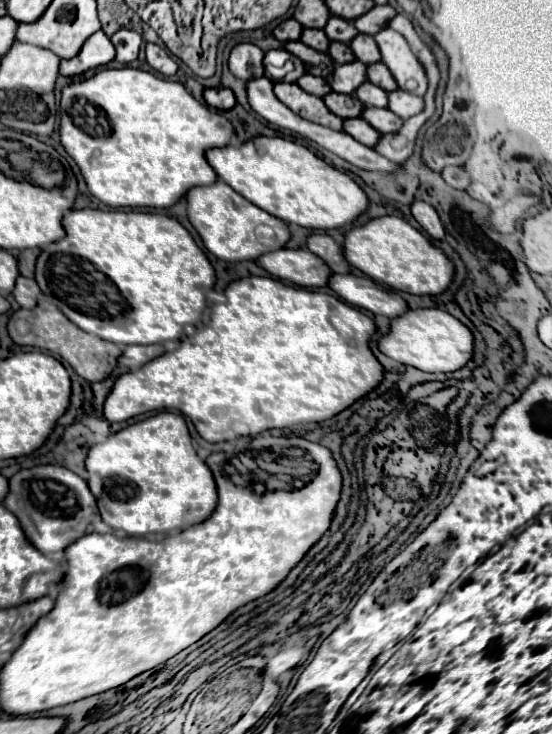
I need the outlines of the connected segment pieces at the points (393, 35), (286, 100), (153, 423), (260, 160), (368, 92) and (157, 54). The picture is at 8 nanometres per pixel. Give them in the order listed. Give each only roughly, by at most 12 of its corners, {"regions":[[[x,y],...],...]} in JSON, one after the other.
{"regions":[[[388,27],[372,37],[398,89],[422,95],[422,65]],[[274,83],[274,95],[296,115],[334,131],[342,119],[296,83]],[[162,411],[86,457],[102,521],[172,533],[218,501],[182,415]],[[304,145],[208,149],[218,179],[286,223],[334,229],[368,207]],[[364,81],[356,99],[366,107],[386,107],[386,93]],[[146,45],[146,61],[166,77],[174,75],[178,65],[162,47]]]}

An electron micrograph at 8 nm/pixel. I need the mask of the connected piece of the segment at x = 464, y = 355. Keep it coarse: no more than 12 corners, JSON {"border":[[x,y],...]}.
{"border":[[438,307],[390,321],[378,347],[430,373],[468,363],[472,333]]}

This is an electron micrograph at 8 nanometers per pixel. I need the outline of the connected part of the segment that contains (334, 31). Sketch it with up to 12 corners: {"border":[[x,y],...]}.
{"border":[[332,15],[324,27],[330,41],[348,43],[358,31]]}

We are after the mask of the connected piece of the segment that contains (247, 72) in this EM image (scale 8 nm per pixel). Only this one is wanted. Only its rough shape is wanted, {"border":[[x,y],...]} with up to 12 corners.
{"border":[[238,43],[228,69],[242,81],[264,75],[264,51]]}

